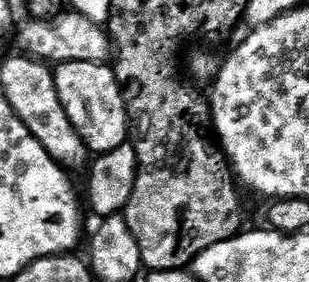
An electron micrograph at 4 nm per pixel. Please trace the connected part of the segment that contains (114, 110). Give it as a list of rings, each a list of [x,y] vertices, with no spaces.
[[[61,63],[59,64],[58,70],[55,72],[54,78],[56,80],[56,92],[60,94],[60,104],[63,105],[64,112],[68,114],[68,120],[76,127],[76,131],[80,135],[81,139],[83,139],[84,145],[88,148],[89,152],[103,153],[106,151],[112,151],[126,142],[130,135],[128,111],[124,107],[124,92],[120,90],[118,76],[111,66],[102,63]]]

